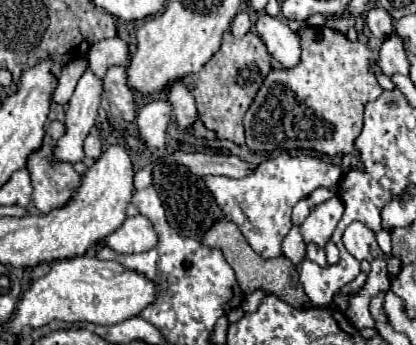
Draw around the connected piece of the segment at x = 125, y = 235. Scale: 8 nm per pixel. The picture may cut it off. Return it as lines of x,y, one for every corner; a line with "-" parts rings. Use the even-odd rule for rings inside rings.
135,215
127,217
117,231
103,239
103,243
117,253
141,253
149,251
149,247
155,247
157,233
153,231
149,219
145,219
143,215

